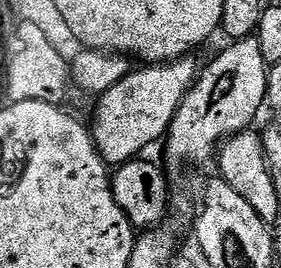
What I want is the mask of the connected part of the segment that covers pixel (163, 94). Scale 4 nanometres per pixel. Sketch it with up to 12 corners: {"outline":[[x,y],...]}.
{"outline":[[194,58],[133,69],[89,122],[109,165],[162,140],[201,74]]}

